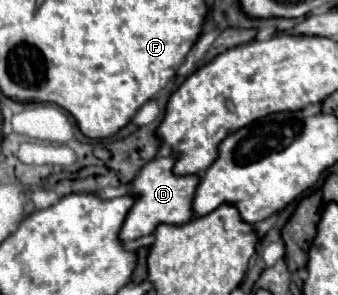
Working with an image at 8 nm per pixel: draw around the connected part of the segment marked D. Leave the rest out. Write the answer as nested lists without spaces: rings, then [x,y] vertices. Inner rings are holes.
[[[164,157],[164,159],[154,159],[148,161],[140,173],[132,179],[130,183],[130,195],[136,199],[132,209],[126,215],[126,221],[120,229],[120,241],[128,243],[132,239],[150,235],[160,223],[168,223],[168,225],[184,225],[188,223],[194,213],[192,213],[192,195],[196,191],[198,185],[198,177],[196,175],[186,175],[186,177],[176,177],[172,173],[174,167],[174,157]]]

